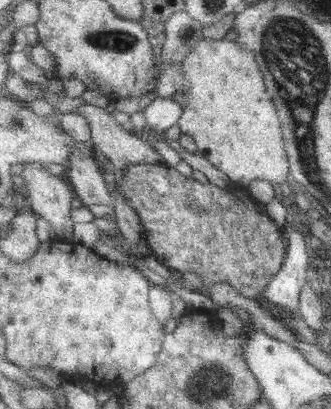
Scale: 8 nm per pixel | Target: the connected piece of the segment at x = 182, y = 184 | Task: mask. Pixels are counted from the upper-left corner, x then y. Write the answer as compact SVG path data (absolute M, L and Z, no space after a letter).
M149 163L129 166L118 183L117 189L143 221L144 237L150 253L168 268L185 274L195 272L204 280L205 287L228 283L251 299L259 299L262 292L269 288L270 281L283 269L287 253L285 232L268 213L263 212L247 186L232 182L232 186L225 189L217 184L205 184L194 176L185 176L178 167Z

